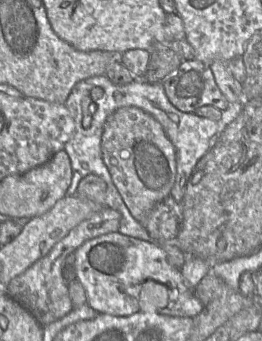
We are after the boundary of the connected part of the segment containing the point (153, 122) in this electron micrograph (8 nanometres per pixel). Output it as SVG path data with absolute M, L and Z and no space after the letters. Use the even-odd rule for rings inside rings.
M134 106L121 107L106 120L102 139L101 152L105 165L117 187L123 201L133 217L145 222L148 214L164 197L170 195L177 173L176 149L161 124L149 113Z

